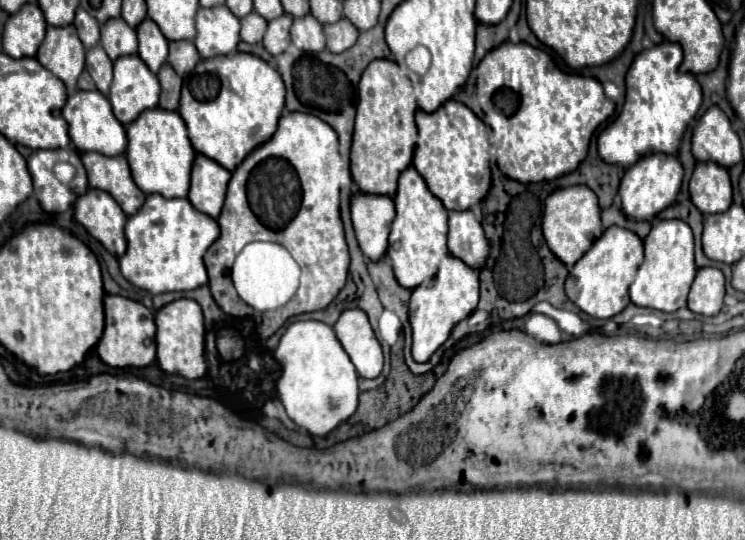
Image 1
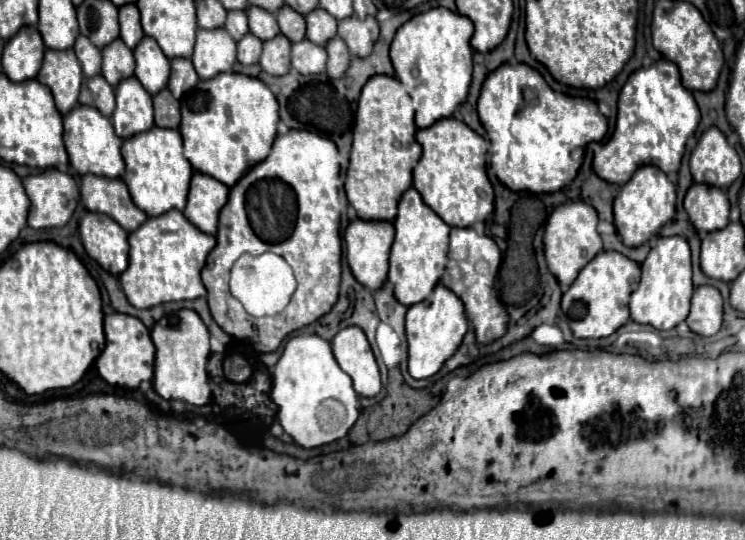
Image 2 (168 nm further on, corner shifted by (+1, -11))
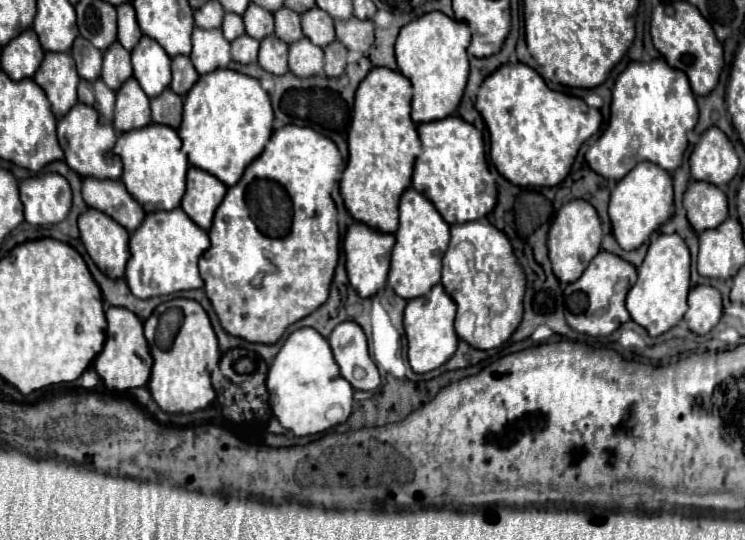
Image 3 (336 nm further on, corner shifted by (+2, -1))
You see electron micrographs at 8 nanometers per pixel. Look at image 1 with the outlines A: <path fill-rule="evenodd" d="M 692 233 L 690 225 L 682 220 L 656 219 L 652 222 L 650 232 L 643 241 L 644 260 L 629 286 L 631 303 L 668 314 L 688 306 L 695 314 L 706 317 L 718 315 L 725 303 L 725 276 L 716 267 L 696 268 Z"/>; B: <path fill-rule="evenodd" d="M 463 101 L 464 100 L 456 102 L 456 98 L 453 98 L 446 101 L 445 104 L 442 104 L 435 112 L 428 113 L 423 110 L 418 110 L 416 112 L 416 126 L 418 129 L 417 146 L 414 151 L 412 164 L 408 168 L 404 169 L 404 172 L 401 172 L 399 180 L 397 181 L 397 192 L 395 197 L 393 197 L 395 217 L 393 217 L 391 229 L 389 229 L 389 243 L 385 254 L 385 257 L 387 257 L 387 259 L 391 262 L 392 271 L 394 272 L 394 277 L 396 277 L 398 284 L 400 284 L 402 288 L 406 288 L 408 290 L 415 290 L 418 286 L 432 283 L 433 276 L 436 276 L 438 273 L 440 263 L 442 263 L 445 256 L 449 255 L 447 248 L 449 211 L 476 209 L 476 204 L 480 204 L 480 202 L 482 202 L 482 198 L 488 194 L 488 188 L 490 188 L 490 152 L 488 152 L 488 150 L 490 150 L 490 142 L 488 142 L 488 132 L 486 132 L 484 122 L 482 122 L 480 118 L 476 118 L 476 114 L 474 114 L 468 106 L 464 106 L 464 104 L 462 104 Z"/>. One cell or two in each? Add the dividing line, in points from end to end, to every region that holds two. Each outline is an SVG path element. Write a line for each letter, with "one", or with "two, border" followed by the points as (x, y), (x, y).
A: two, border (697, 269), (686, 296), (687, 305)
B: two, border (411, 164), (423, 179), (428, 190), (449, 210)

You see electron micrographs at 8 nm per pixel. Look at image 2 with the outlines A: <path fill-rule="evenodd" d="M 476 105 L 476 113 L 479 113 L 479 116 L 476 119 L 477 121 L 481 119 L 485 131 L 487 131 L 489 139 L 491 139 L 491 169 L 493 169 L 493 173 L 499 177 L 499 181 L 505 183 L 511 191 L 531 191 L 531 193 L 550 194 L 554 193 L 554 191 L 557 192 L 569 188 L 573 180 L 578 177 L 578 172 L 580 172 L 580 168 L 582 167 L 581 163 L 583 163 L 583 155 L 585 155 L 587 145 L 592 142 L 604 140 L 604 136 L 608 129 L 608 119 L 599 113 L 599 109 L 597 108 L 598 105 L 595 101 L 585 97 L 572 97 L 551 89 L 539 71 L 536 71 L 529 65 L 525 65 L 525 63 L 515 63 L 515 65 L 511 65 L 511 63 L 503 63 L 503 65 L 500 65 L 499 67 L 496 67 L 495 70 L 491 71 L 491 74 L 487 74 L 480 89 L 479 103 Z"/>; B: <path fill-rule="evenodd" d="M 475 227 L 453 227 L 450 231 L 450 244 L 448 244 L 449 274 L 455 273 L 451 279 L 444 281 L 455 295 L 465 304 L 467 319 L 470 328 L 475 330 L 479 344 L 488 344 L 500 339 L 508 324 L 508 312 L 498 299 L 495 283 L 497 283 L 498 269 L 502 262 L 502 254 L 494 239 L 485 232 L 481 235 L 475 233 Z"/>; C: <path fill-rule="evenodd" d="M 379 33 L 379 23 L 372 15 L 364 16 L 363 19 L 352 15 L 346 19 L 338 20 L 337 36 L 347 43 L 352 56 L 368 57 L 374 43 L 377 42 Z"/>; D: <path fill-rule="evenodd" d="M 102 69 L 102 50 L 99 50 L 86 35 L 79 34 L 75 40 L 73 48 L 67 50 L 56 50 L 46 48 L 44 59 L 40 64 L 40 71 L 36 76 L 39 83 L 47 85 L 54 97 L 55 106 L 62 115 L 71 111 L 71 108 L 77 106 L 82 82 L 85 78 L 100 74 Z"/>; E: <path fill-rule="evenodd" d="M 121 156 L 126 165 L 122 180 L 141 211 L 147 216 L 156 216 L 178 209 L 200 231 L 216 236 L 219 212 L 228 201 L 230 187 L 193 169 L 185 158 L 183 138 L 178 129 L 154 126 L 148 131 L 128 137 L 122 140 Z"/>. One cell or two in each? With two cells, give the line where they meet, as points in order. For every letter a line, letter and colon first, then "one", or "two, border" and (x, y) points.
A: one
B: one
C: one
D: two, border (73, 47), (74, 54), (85, 77)
E: two, border (194, 170), (190, 177), (187, 203), (184, 211)

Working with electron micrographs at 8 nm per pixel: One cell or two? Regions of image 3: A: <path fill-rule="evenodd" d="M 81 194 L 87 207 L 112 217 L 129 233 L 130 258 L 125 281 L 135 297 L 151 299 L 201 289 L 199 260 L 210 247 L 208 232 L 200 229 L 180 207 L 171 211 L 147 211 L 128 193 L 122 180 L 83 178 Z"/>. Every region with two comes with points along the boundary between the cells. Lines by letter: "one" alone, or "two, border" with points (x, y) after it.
A: two, border (147, 211), (141, 222), (129, 234)

